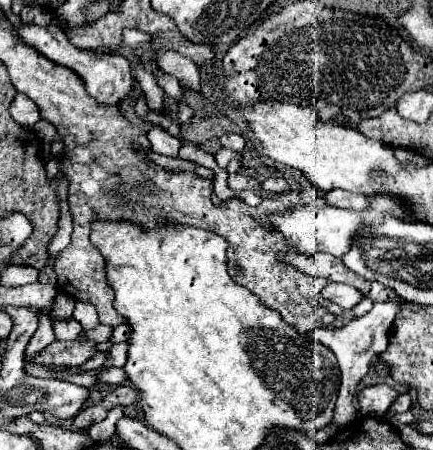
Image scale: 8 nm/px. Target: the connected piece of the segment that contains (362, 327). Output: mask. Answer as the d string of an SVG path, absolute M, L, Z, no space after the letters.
M375 304L373 310L369 314L365 314L363 318L353 318L347 326L343 328L317 328L313 332L309 332L309 336L317 342L321 342L323 346L331 348L331 352L337 356L339 368L341 368L341 390L339 390L339 398L335 404L335 424L339 424L341 428L347 426L349 422L353 422L355 418L355 392L357 392L357 384L359 380L369 372L371 362L377 354L381 354L387 348L389 342L389 328L395 320L395 314L399 312L399 304Z

